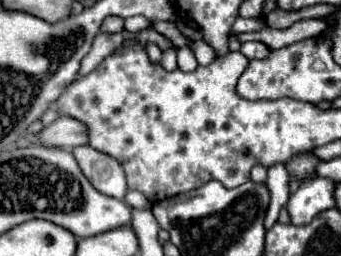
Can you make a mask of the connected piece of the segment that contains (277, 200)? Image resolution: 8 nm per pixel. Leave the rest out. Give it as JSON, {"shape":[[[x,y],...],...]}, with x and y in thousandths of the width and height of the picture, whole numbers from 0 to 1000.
{"shape":[[[836,637],[795,645],[783,707],[789,707],[783,723],[795,746],[795,777],[777,840],[777,895],[789,898],[812,871],[818,832],[848,777],[848,684],[842,684]]]}

